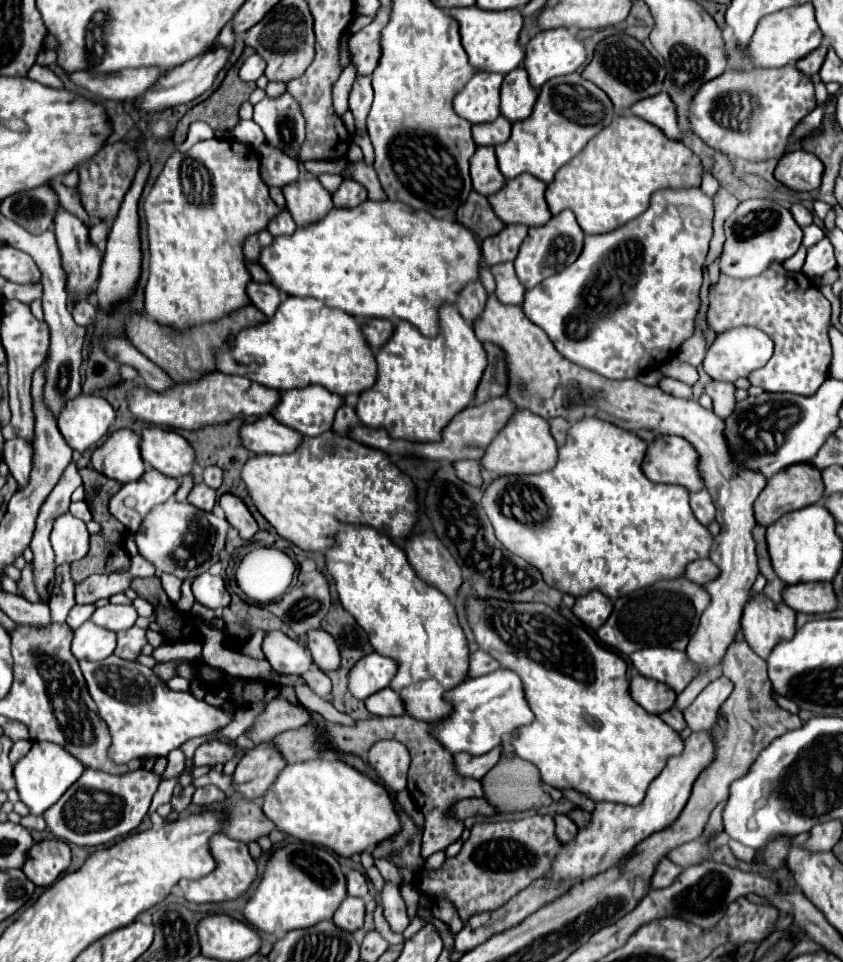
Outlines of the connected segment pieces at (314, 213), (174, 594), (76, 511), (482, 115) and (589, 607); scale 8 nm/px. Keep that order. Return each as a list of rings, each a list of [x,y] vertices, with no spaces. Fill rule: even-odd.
[[[316,178],[296,180],[284,186],[282,192],[286,196],[286,206],[298,226],[306,226],[324,218],[334,206],[332,194]]]
[[[160,574],[160,580],[162,580],[162,588],[166,590],[168,598],[170,598],[172,602],[178,602],[182,580],[176,578],[176,576],[172,576],[172,574]]]
[[[72,502],[72,504],[70,504],[70,514],[72,514],[72,516],[76,516],[76,518],[80,518],[80,520],[84,520],[84,522],[92,520],[90,510],[88,510],[86,502]]]
[[[476,72],[454,98],[454,112],[472,124],[494,122],[500,116],[500,74]]]
[[[592,590],[590,594],[576,598],[576,604],[574,604],[572,612],[586,626],[590,626],[592,630],[598,630],[606,622],[606,618],[610,616],[610,612],[612,612],[612,600],[608,596],[604,596],[602,592]]]

